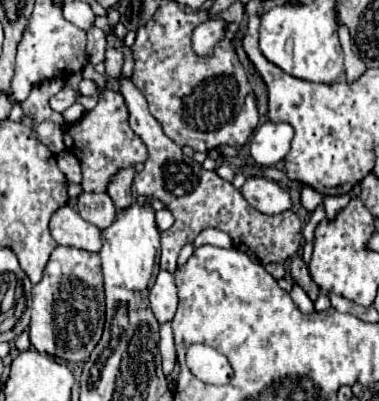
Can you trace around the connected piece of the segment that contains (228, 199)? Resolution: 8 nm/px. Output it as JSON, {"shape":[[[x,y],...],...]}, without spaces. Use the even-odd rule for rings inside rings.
{"shape":[[[119,78],[119,92],[123,94],[127,108],[129,108],[129,124],[135,134],[141,136],[149,150],[149,158],[145,162],[143,172],[135,176],[135,192],[139,196],[157,198],[165,204],[165,208],[175,216],[175,224],[161,232],[161,270],[173,272],[177,268],[179,250],[185,244],[191,244],[195,236],[205,228],[219,228],[227,232],[233,240],[233,246],[249,254],[257,264],[271,264],[271,262],[287,262],[295,256],[301,244],[301,222],[293,210],[285,210],[275,216],[261,214],[253,210],[245,198],[237,192],[237,188],[219,178],[215,172],[205,170],[193,158],[185,158],[181,146],[175,144],[161,128],[161,124],[151,116],[145,96],[133,86],[131,80]]]}

